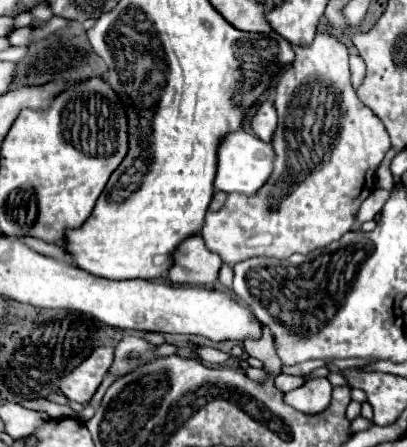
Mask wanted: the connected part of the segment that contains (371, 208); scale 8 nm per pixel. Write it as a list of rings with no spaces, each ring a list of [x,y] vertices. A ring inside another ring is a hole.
[[[374,190],[370,196],[368,196],[368,200],[362,204],[362,208],[360,208],[360,212],[358,212],[358,220],[354,222],[354,228],[350,228],[350,230],[360,230],[360,226],[366,222],[366,220],[372,220],[380,210],[382,210],[382,206],[384,206],[384,202],[388,200],[388,196],[390,196],[390,192],[388,190]]]

